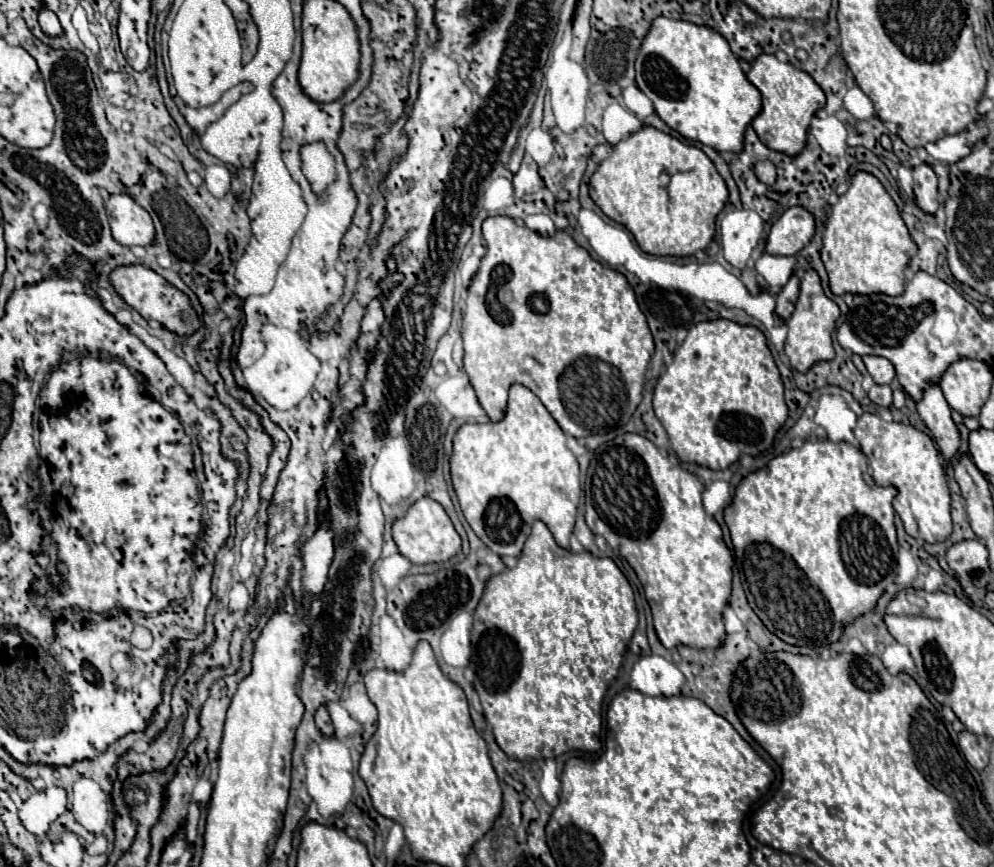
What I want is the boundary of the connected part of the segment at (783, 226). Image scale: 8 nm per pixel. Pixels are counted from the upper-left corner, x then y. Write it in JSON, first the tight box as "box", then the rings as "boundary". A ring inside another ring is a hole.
{"box":[766,207,816,255],"boundary":[[[790,207],[772,225],[766,251],[772,255],[796,255],[806,247],[816,231],[816,221],[804,207]]]}

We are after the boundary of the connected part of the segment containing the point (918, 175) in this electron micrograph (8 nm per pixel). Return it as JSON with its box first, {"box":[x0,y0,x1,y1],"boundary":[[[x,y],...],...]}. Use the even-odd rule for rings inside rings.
{"box":[914,163,940,215],"boundary":[[[928,163],[914,167],[914,195],[916,203],[922,211],[934,215],[940,201],[938,201],[938,175],[932,171]]]}

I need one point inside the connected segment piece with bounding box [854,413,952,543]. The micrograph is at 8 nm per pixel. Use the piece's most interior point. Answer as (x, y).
(899, 455)

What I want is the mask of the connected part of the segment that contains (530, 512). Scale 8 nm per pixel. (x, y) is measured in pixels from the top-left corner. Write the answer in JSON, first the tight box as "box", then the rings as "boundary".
{"box":[452,385,580,557],"boundary":[[[524,385],[510,387],[508,411],[498,423],[466,423],[458,429],[454,437],[452,453],[452,483],[456,497],[460,501],[462,513],[474,533],[500,557],[520,557],[522,547],[530,535],[534,521],[546,523],[556,543],[570,549],[570,535],[576,523],[578,503],[580,503],[580,469],[578,459],[566,445],[566,435],[542,401]]]}

